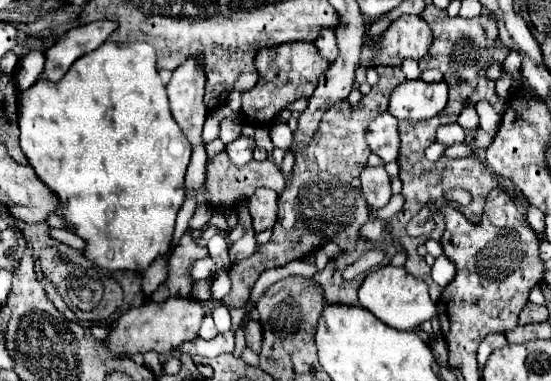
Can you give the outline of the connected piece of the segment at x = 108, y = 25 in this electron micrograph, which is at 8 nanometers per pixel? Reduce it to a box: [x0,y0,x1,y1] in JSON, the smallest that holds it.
[40,20,114,82]

